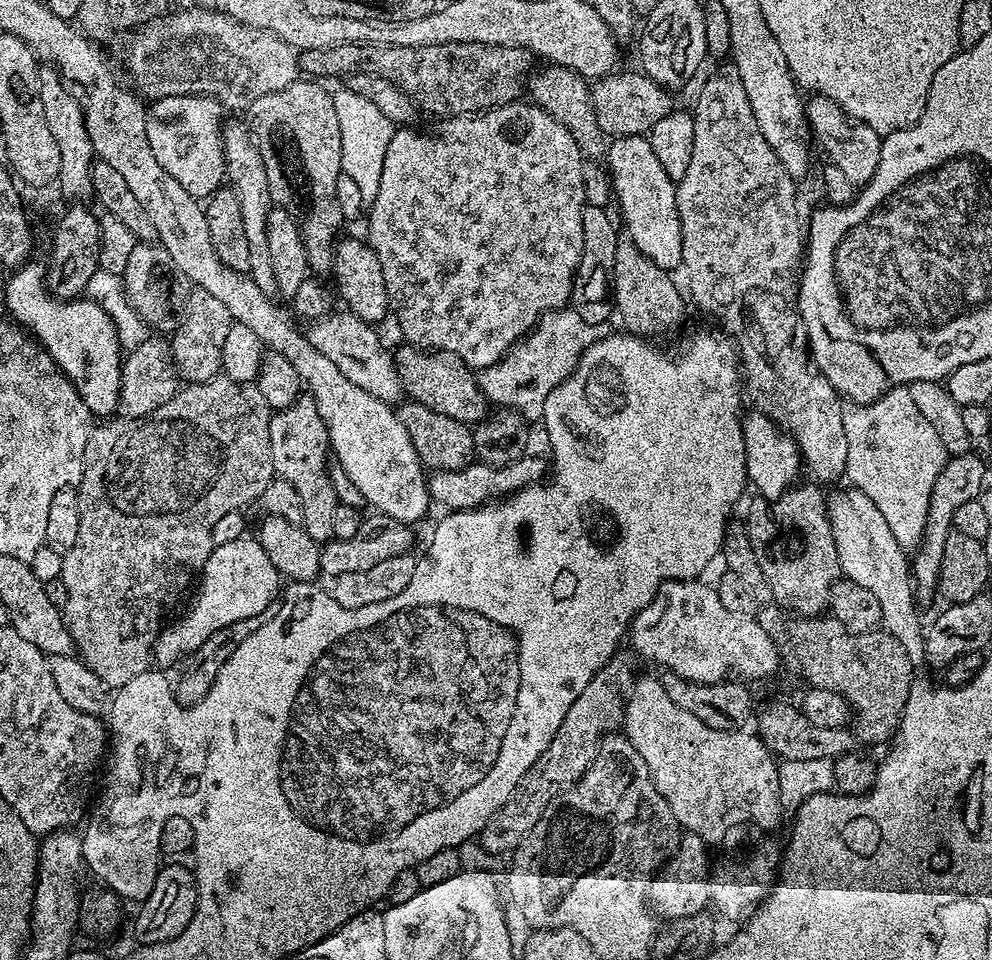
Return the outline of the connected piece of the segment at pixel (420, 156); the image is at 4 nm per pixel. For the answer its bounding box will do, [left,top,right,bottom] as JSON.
[366,102,585,370]

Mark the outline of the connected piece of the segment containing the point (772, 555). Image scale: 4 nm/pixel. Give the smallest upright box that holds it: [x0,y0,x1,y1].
[746,482,842,618]

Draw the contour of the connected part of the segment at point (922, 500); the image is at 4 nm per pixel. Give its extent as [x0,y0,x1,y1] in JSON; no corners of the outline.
[844,386,946,549]

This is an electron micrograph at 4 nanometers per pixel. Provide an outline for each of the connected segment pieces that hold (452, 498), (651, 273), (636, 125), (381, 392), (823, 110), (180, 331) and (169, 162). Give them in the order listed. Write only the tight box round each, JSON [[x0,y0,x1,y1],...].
[[427,454,550,512],[612,239,685,338],[591,71,674,137],[306,310,404,401],[806,95,881,186],[170,287,234,384],[146,96,226,197]]

